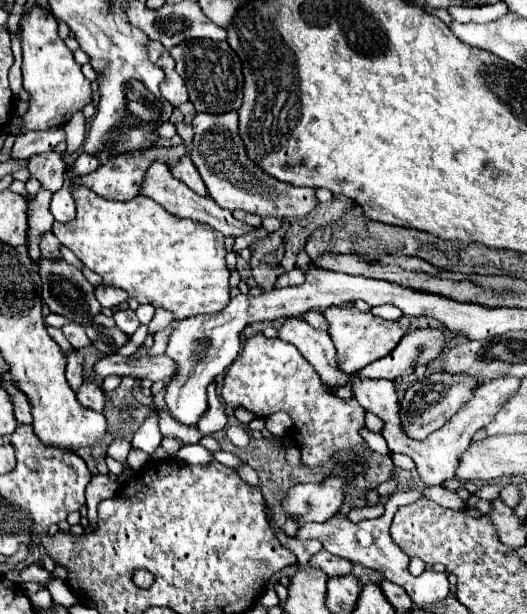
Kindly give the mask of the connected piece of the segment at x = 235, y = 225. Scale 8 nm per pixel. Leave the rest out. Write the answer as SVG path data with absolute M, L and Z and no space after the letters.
M153 162L153 164L149 166L149 172L145 172L145 178L143 178L139 196L153 198L157 204L161 204L167 212L171 212L171 214L175 214L175 216L191 218L191 220L197 220L197 222L205 222L207 226L219 230L223 236L241 236L241 234L253 230L251 226L247 226L247 224L239 222L239 220L235 220L229 210L219 208L211 198L193 194L193 190L189 190L189 186L185 186L183 182L177 182L177 178L173 178L173 174L169 172L169 168L167 168L163 162Z

